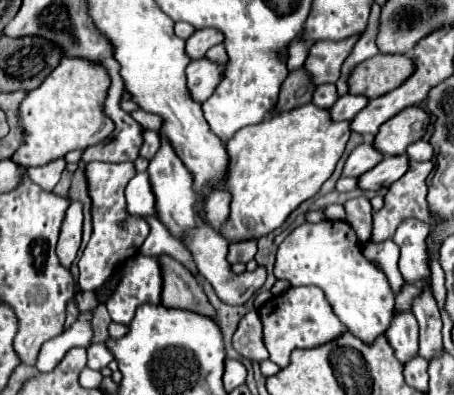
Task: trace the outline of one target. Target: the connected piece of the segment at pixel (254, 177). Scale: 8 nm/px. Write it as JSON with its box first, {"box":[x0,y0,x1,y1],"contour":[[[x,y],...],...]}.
{"box":[220,103,350,243],"contour":[[[312,103],[238,131],[226,143],[228,167],[220,189],[228,191],[232,201],[230,215],[220,225],[220,235],[228,243],[236,243],[260,239],[278,229],[302,201],[320,191],[342,157],[348,139],[350,123],[330,121],[328,111]]]}

